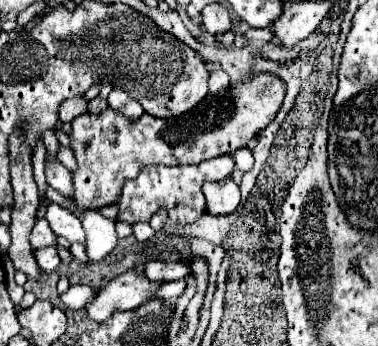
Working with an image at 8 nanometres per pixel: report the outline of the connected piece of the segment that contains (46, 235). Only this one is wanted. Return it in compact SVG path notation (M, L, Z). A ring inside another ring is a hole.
M37 218L33 224L33 232L29 236L29 242L33 244L33 250L43 248L43 246L55 246L55 234L49 228L45 218Z

